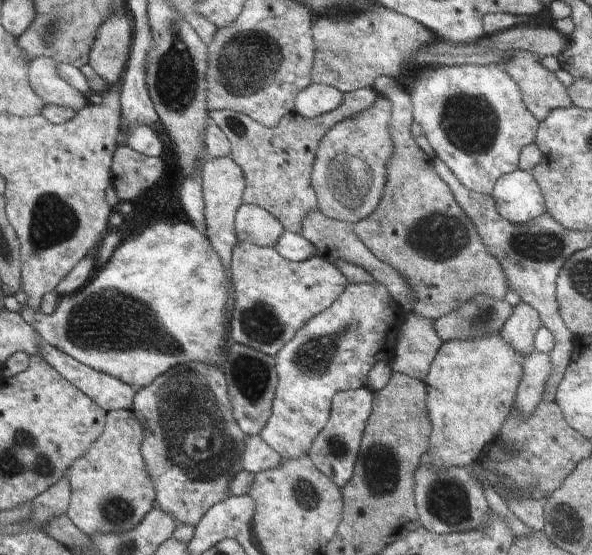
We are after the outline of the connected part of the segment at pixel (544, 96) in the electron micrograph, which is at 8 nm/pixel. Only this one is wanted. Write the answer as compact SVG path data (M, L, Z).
M512 50L508 52L508 58L504 63L498 65L519 86L523 105L538 122L543 121L554 109L572 106L567 88L557 79L555 72L542 66L542 57L530 51Z

